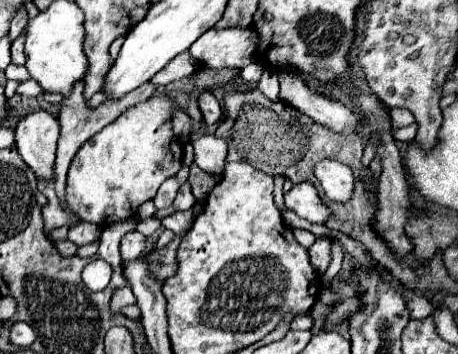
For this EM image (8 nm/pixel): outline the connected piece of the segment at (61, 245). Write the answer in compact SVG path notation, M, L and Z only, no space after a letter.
M48 235L48 238L63 257L71 257L76 255L78 246L74 245L74 243L68 240L56 242L51 238L50 235Z

